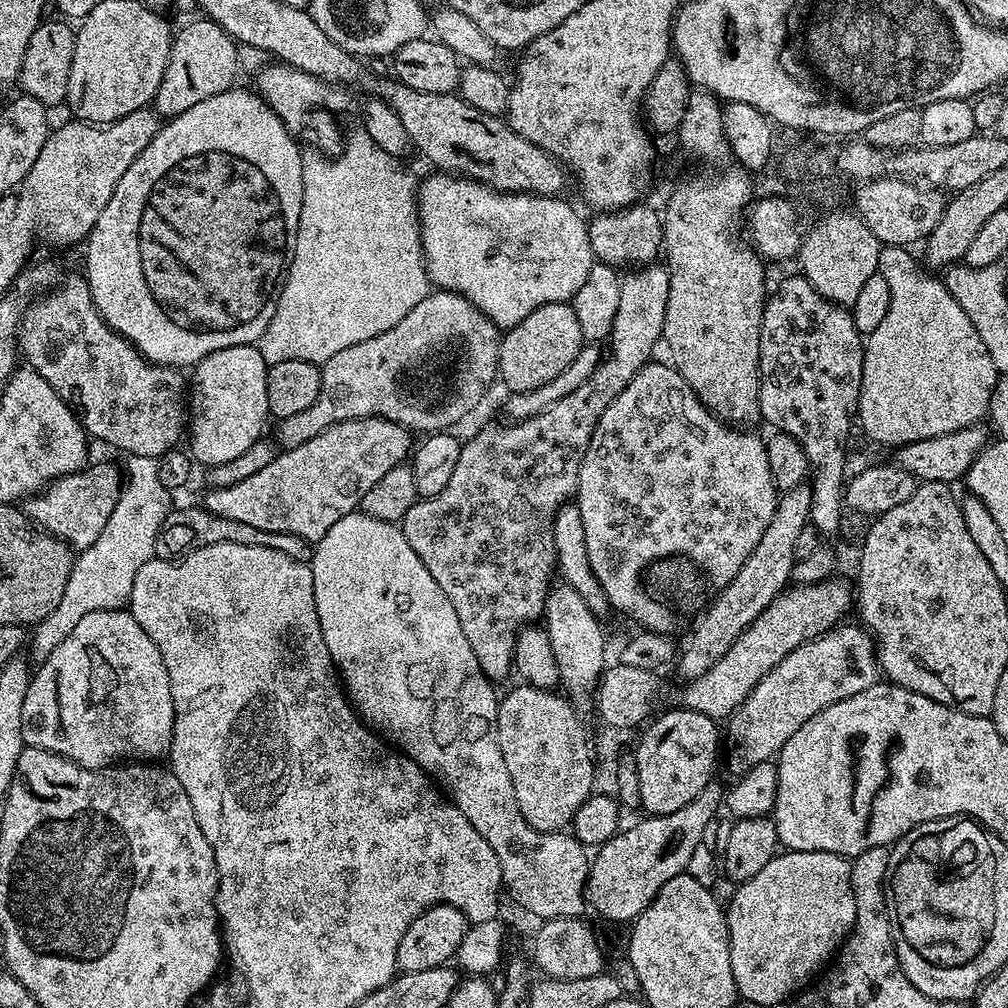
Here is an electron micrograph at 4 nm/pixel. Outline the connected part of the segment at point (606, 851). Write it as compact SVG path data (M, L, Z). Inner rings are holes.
M716 782L707 784L698 794L698 798L686 802L686 806L682 806L682 810L674 810L674 814L662 814L661 816L645 815L644 820L630 825L629 828L627 825L615 836L609 838L606 843L599 845L588 866L586 900L591 911L593 908L598 915L605 916L608 920L631 922L642 914L642 910L646 910L646 906L650 906L650 902L656 897L658 890L662 890L662 886L666 886L666 882L670 882L670 878L685 875L690 857L694 854L694 850L698 850L700 844L705 843L704 831L706 833L709 831L710 825L717 815L717 813L715 814L716 807L720 804L718 784Z

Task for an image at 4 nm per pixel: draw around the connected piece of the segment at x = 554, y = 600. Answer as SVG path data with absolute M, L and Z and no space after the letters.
M556 582L549 587L544 603L542 627L547 630L550 647L554 649L554 658L558 661L560 684L577 709L591 709L594 704L596 688L600 685L606 667L604 661L604 628L601 617L595 616L582 602L578 590L563 582Z

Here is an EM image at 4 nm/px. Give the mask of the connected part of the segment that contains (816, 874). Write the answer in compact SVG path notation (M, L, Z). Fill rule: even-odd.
M784 850L766 862L766 866L762 866L754 878L743 881L737 887L740 889L726 904L726 915L730 966L734 970L739 999L758 1002L762 1006L779 1005L780 1001L789 999L801 986L807 985L835 957L854 926L851 873L851 863L838 854Z

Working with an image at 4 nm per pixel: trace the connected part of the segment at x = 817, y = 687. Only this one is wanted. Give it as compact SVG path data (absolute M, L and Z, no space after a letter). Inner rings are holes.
M841 623L817 640L808 640L798 650L786 654L727 717L726 740L732 743L732 756L741 764L741 769L779 757L794 730L810 722L814 714L826 710L826 706L834 706L834 702L842 702L842 698L850 698L850 694L870 690L881 679L873 637L863 627L848 623Z

